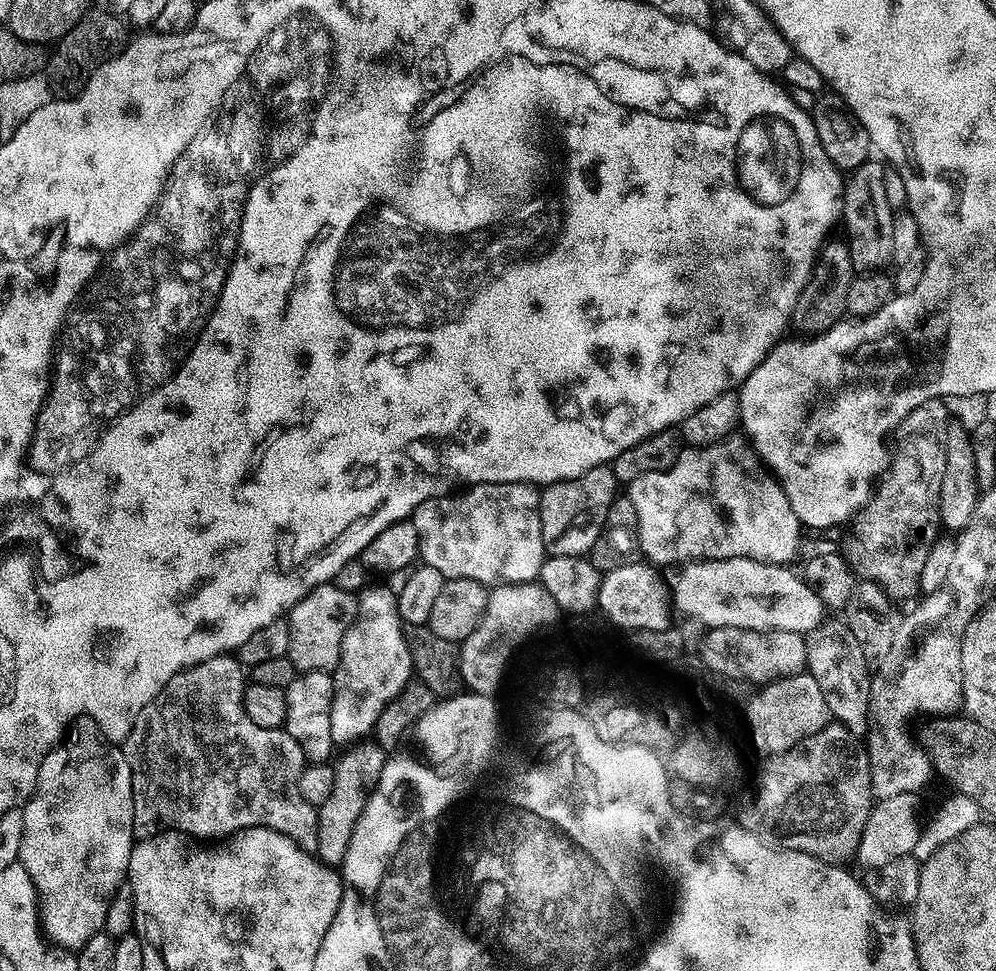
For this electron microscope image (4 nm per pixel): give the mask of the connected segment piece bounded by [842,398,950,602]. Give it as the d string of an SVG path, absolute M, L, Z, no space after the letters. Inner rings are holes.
M940 398L924 400L922 406L910 410L902 418L890 444L891 456L888 467L879 477L872 495L868 497L868 503L852 517L847 529L848 537L844 540L844 548L842 547L842 555L857 577L873 580L875 584L882 585L889 596L897 602L908 600L920 592L922 566L926 566L928 552L938 539L936 524L938 528L941 523L942 474L946 474L944 433L950 423L950 412L948 414L944 404L945 401Z

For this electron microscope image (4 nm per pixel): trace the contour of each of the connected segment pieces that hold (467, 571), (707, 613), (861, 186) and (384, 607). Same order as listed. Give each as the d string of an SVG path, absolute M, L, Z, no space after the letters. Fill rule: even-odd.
M474 484L447 496L435 496L422 502L414 509L410 519L418 534L419 559L451 580L474 578L485 586L501 582L525 584L539 575L546 559L540 525L540 492L534 484Z
M726 558L725 560L693 560L685 563L684 568L676 576L672 588L670 584L670 598L674 603L674 608L680 612L685 612L688 616L693 616L696 620L704 623L705 629L709 628L753 628L756 632L798 632L801 634L812 634L821 627L820 623L824 620L826 609L823 602L818 598L818 594L814 594L814 590L799 575L796 576L791 571L791 567L783 564L770 564L766 560L751 560L750 558Z
M869 158L862 166L851 169L852 176L842 184L842 228L848 231L846 243L852 259L853 269L857 273L867 274L877 270L887 269L887 264L893 263L892 247L892 217L894 209L885 198L885 165L879 159Z
M383 583L371 584L361 588L355 597L354 615L342 638L340 660L332 676L330 734L336 746L348 746L367 737L364 735L376 727L378 714L414 674L408 640L396 609L396 595Z

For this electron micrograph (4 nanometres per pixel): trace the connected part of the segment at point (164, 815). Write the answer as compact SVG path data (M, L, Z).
M225 654L209 660L198 662L189 668L183 668L165 686L153 700L144 707L142 714L134 722L130 734L122 742L122 755L130 766L132 775L132 830L137 837L157 836L160 832L182 832L185 836L193 837L201 842L216 842L240 832L244 828L269 828L286 834L295 844L305 850L316 847L316 813L317 809L298 790L300 776L306 767L306 761L298 742L290 738L283 728L267 728L250 722L244 709L244 686L246 672L235 655Z

